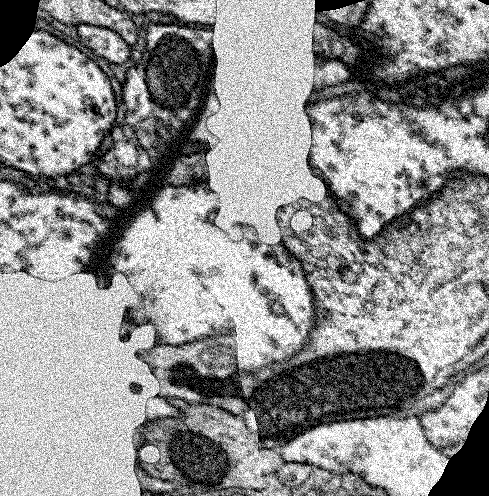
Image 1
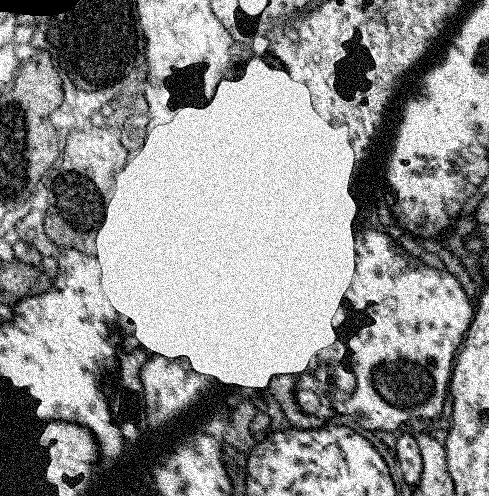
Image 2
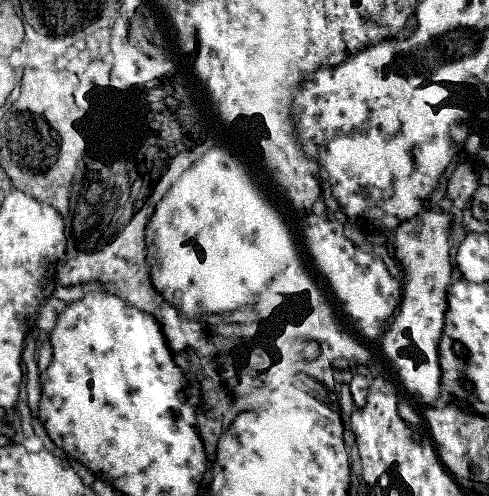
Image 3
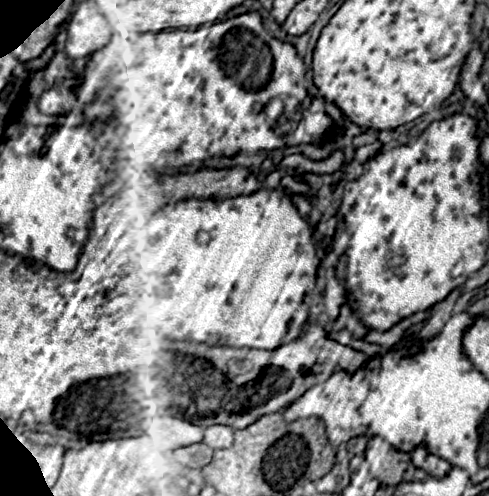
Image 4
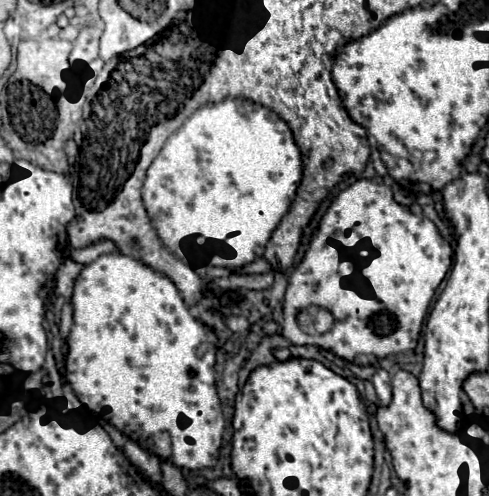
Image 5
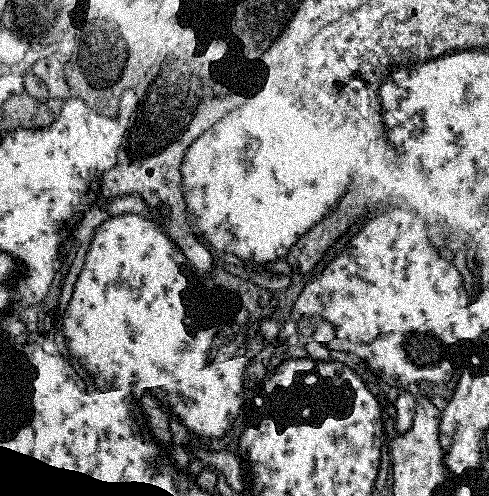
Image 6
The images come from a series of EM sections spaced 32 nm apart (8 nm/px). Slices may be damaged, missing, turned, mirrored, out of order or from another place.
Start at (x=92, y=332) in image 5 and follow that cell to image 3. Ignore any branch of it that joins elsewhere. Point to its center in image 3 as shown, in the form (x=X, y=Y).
(x=114, y=398)

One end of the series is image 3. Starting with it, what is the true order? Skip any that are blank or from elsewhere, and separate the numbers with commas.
3, 5, 6, 2, 4, 1

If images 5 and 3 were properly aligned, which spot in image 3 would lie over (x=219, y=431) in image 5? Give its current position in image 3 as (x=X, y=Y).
(x=198, y=474)

